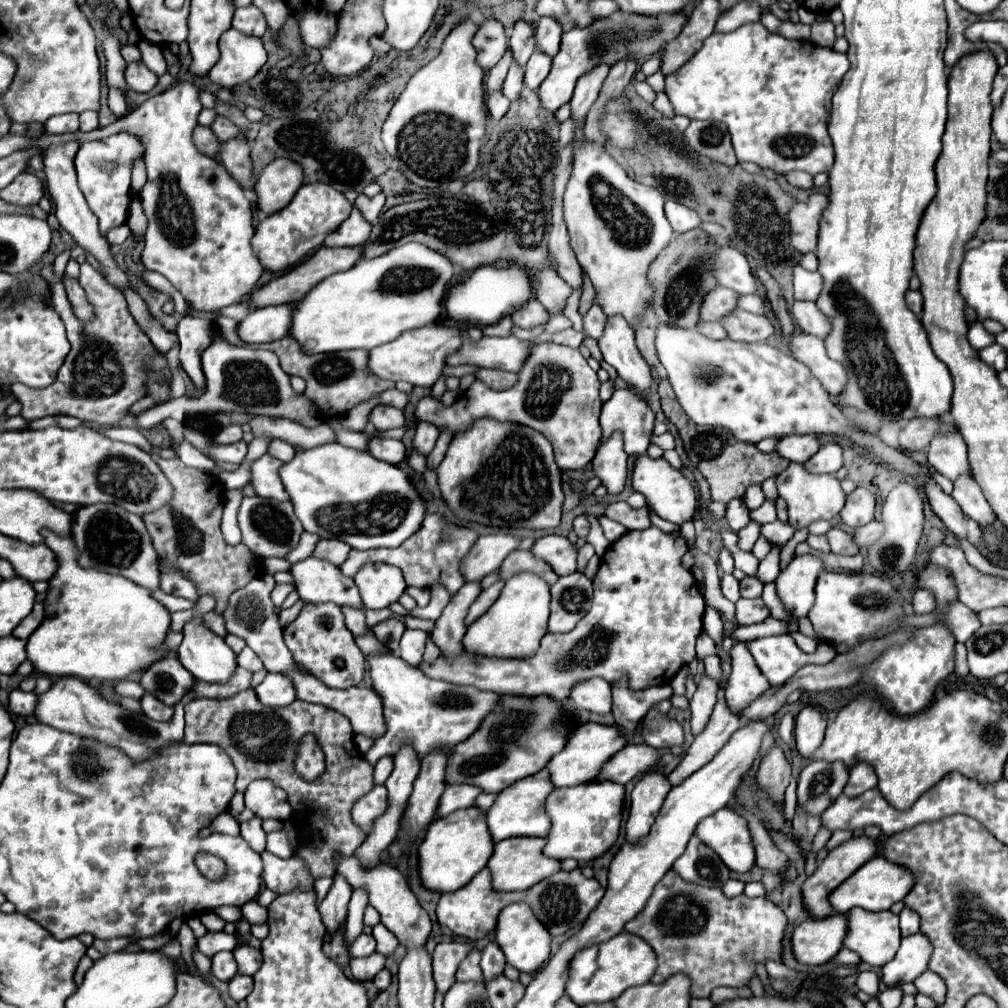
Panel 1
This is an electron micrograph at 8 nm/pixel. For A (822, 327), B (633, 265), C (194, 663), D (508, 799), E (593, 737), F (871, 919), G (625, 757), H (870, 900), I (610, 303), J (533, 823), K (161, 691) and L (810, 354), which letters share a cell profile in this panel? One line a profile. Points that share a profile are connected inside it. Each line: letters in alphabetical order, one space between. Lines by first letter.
A
B I
C
D J
E
F
G
H
K
L

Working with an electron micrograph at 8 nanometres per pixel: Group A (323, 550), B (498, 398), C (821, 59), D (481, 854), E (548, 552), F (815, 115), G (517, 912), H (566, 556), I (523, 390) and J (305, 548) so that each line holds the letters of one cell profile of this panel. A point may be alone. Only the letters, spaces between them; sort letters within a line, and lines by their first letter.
A
B I
C F
D
E H
G
J

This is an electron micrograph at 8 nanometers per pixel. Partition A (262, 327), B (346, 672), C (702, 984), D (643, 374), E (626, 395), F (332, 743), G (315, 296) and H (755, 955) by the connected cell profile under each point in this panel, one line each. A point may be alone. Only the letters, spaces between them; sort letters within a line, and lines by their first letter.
A
B
C H
D
E
F
G

